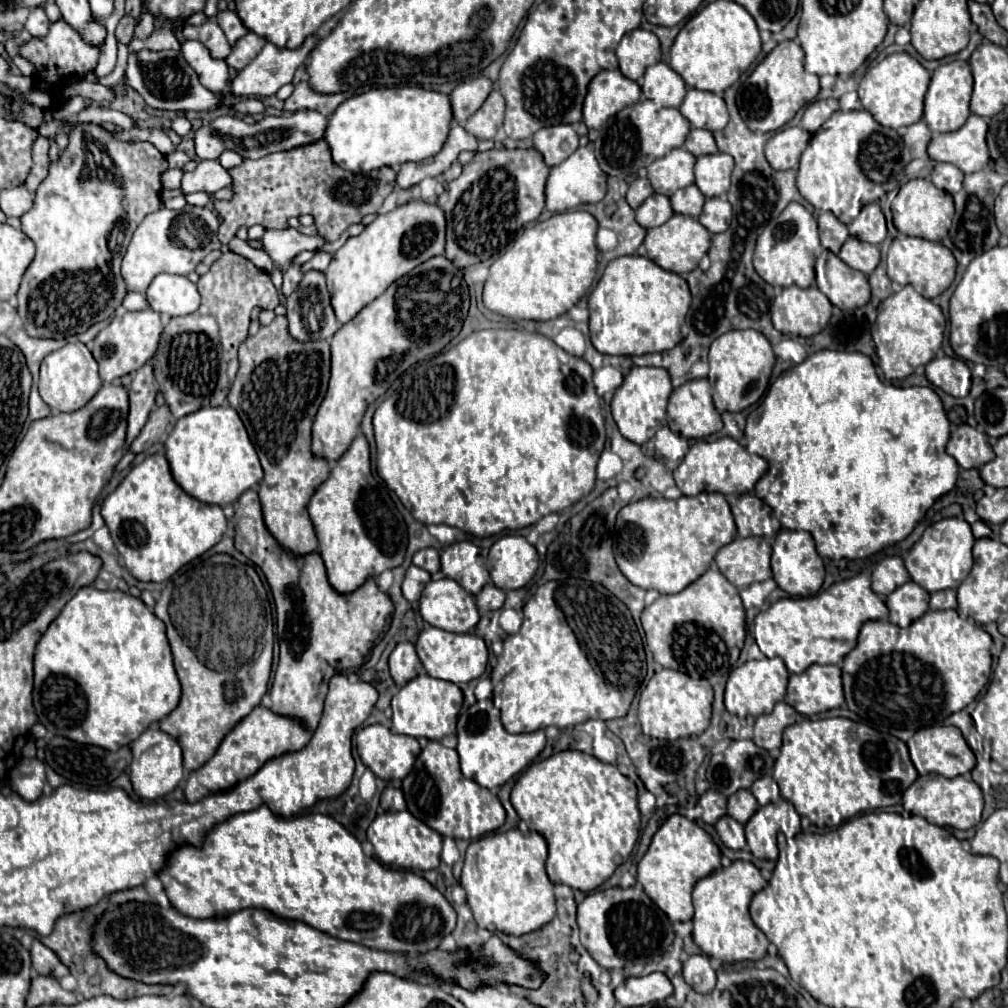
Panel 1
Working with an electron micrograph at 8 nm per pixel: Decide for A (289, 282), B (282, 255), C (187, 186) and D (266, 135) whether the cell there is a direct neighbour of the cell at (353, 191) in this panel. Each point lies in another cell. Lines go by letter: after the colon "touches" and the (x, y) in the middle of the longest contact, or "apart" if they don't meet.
A: apart
B: touches (277, 228)
C: touches (231, 177)
D: touches (284, 151)

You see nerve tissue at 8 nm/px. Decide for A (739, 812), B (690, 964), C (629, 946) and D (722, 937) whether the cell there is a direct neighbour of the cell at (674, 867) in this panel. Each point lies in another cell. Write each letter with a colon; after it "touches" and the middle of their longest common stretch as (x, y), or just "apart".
A: apart
B: apart
C: touches (655, 903)
D: touches (694, 885)

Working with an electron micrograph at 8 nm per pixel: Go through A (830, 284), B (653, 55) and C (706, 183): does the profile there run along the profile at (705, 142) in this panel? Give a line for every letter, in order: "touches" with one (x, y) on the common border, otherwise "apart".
A: apart
B: apart
C: touches (706, 154)

